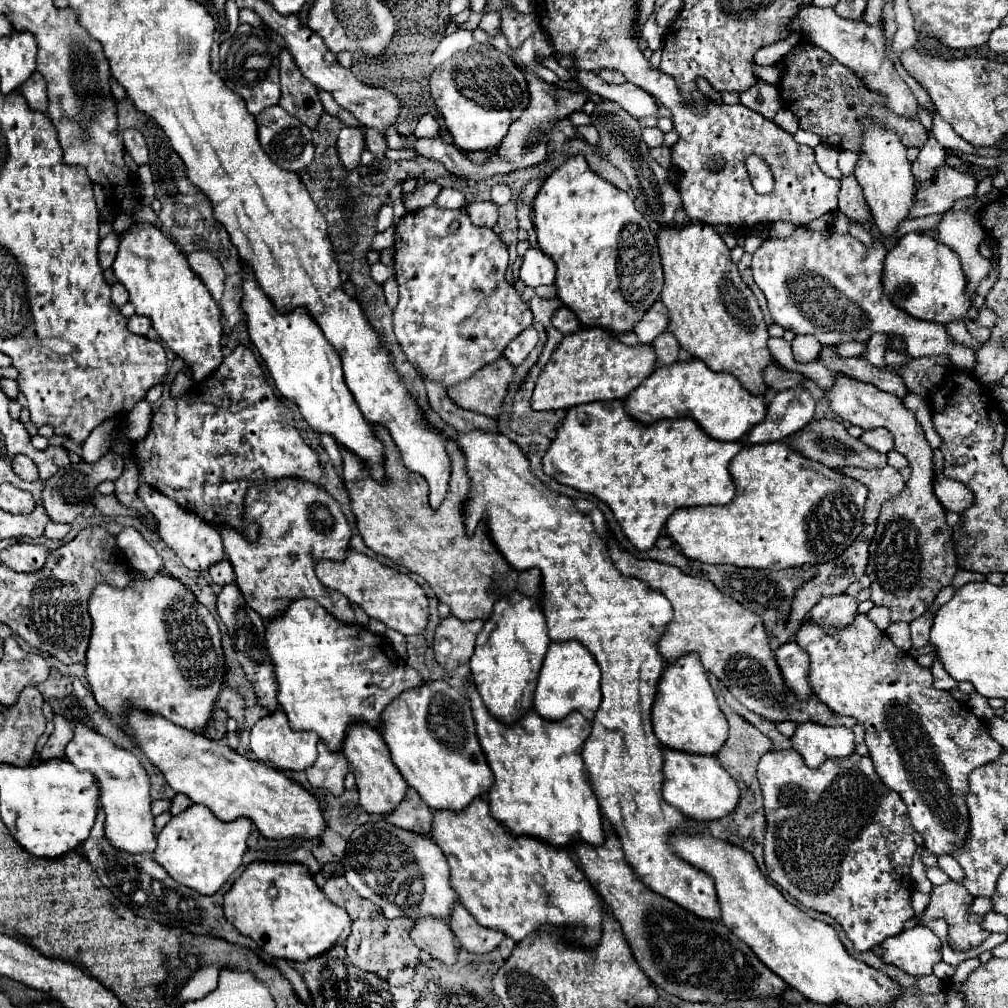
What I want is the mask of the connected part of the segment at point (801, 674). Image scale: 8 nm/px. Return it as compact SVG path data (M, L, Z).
M786 642L776 650L776 662L780 668L780 674L784 678L786 688L798 698L808 700L812 690L808 686L808 654L796 644Z

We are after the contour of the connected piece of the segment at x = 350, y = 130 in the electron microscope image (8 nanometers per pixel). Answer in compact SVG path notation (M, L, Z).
M344 126L340 136L338 136L338 154L340 154L340 162L354 170L360 166L360 156L366 148L366 136L364 136L366 128L364 126Z

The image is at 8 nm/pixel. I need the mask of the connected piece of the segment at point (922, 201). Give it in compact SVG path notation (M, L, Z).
M944 164L934 170L930 180L916 180L916 196L914 206L910 210L910 218L928 216L928 214L944 214L954 206L954 202L972 198L976 194L978 182L956 168Z

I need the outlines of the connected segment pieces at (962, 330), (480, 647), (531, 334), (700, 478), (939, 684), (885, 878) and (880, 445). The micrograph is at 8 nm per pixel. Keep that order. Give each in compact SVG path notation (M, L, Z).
M956 318L956 320L948 322L948 324L946 324L946 330L948 330L950 338L954 338L956 342L962 342L962 344L966 344L966 346L974 346L976 350L982 346L980 342L976 342L976 340L968 334L966 324L964 324L964 320L960 320L960 318Z
M512 592L496 600L492 616L484 622L484 628L476 638L474 654L470 658L472 680L476 682L480 696L492 716L512 724L532 708L534 688L548 644L550 638L546 618L534 598Z
M534 328L524 330L514 342L510 342L510 346L504 350L504 356L514 364L522 364L522 360L536 348L538 344L538 332Z
M624 400L588 402L568 410L556 438L552 440L552 446L544 456L544 472L560 484L604 500L612 508L628 540L638 550L648 550L656 544L674 510L698 504L728 504L736 496L734 478L728 466L740 448L742 442L722 442L710 438L698 422L694 422L694 418L666 418L652 424L642 424L634 422L634 418L626 412Z
M934 660L930 670L932 670L932 676L934 676L934 686L938 690L952 690L952 688L958 686L958 682L954 678L950 678L950 674L944 670L944 666L938 660Z
M770 750L758 762L758 782L766 812L764 862L770 880L804 908L832 916L844 928L856 952L872 950L886 938L900 934L904 922L914 918L914 884L908 874L916 850L914 826L910 824L906 804L884 786L872 760L854 752L846 758L828 758L812 770L796 750Z
M872 428L872 430L864 430L860 440L864 444L868 444L870 448L878 450L878 452L890 452L892 450L892 438L890 432L886 428Z

